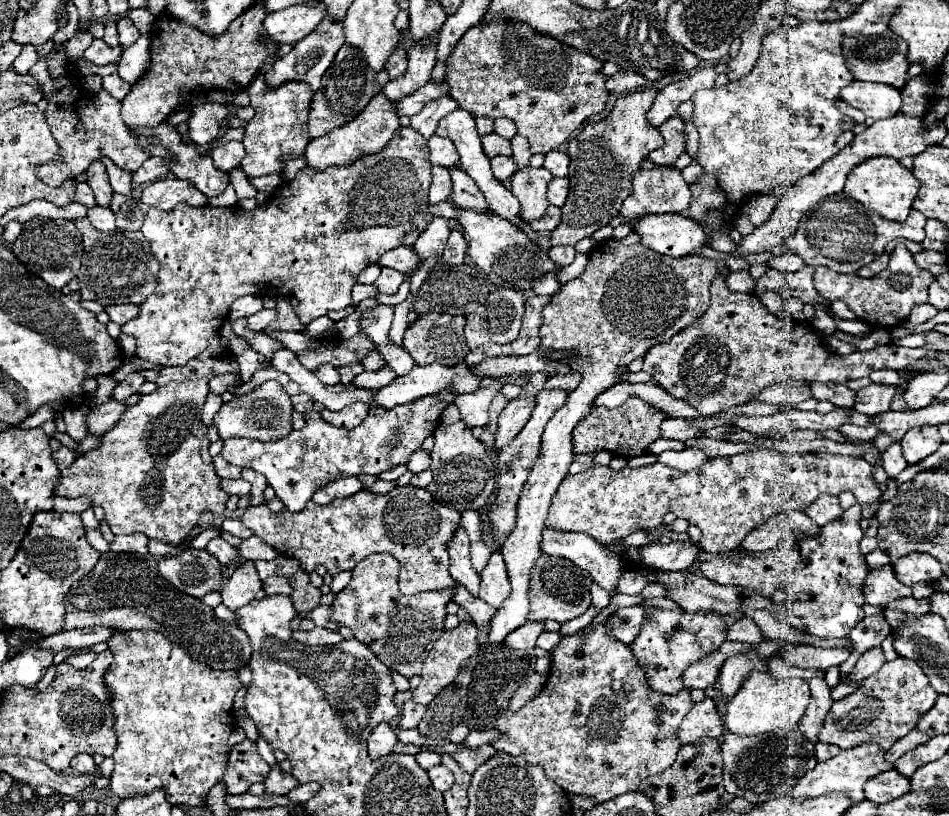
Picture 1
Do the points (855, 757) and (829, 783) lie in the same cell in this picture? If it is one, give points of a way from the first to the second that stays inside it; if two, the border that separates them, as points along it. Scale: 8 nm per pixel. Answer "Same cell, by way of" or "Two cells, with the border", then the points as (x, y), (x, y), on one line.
Same cell, by way of (850, 779)

